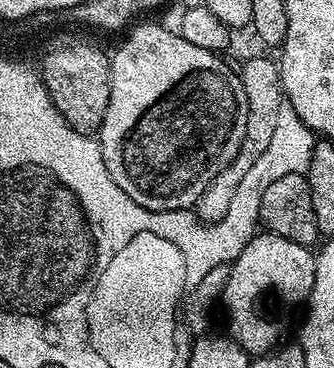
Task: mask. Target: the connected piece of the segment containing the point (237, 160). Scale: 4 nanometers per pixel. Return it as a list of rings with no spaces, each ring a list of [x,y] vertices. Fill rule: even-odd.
[[[253,56],[245,64],[245,69],[240,69],[239,75],[243,82],[243,94],[247,94],[247,130],[243,134],[243,146],[239,154],[235,154],[227,167],[219,172],[215,178],[211,178],[211,186],[203,190],[203,194],[198,198],[195,205],[196,216],[211,224],[219,222],[229,208],[234,199],[235,190],[238,189],[239,182],[243,182],[243,174],[255,166],[255,158],[267,150],[271,143],[271,137],[275,131],[279,106],[286,104],[285,92],[281,89],[281,69],[276,63],[273,64],[265,56]]]

